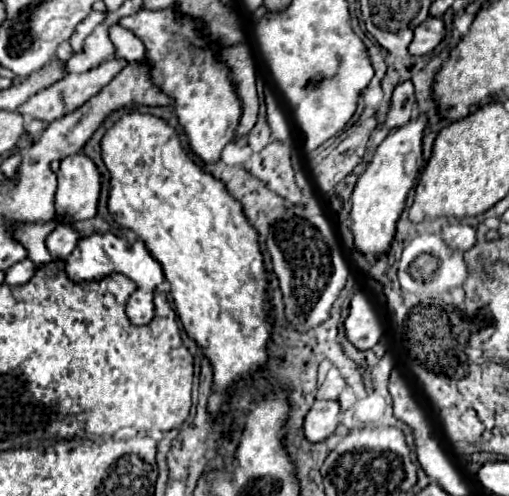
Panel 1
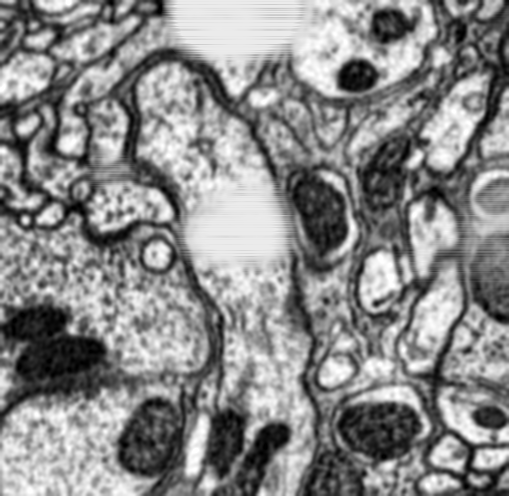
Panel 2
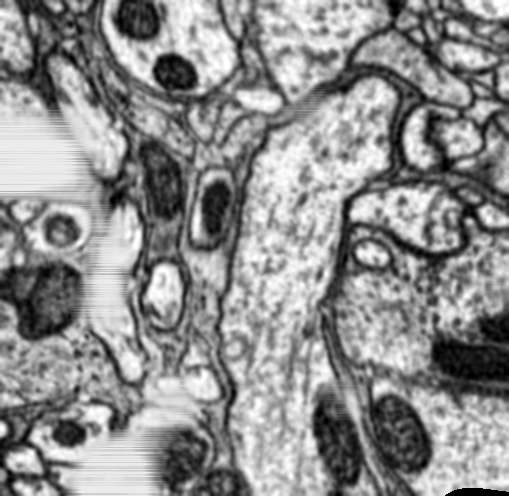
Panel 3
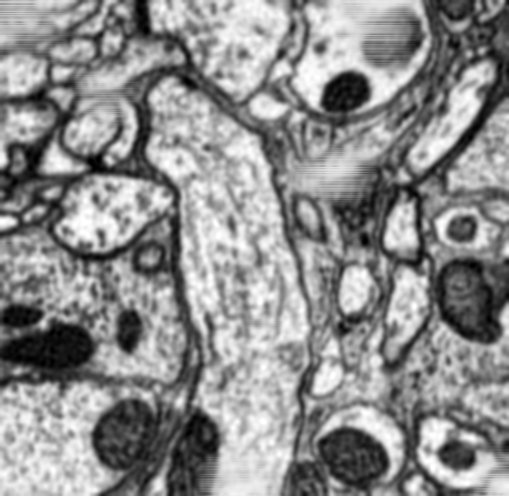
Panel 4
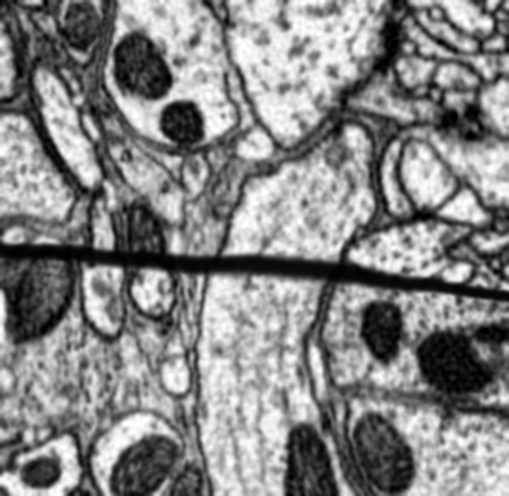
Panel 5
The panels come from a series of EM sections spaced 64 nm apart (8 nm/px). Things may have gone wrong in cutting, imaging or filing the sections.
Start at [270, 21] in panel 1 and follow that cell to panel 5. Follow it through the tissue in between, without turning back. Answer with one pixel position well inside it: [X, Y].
[165, 70]

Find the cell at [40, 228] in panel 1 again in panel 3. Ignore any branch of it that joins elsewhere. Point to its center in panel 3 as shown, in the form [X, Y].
[488, 165]

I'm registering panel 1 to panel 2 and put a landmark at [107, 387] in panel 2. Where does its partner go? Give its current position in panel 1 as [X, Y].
[83, 445]

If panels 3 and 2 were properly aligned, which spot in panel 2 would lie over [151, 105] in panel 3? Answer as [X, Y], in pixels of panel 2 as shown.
[385, 107]

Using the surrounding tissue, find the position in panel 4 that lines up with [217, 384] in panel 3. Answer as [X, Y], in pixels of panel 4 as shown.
[306, 382]

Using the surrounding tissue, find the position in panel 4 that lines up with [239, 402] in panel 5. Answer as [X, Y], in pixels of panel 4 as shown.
[266, 402]

